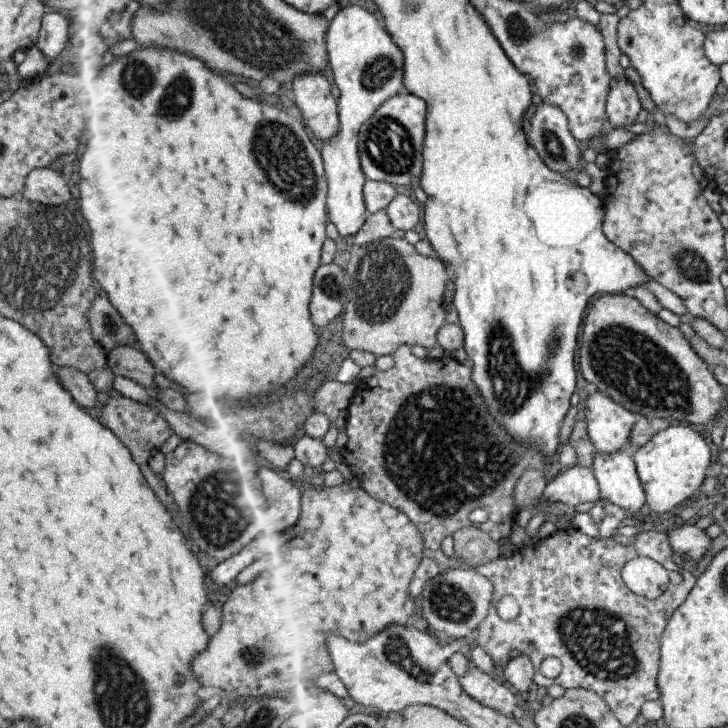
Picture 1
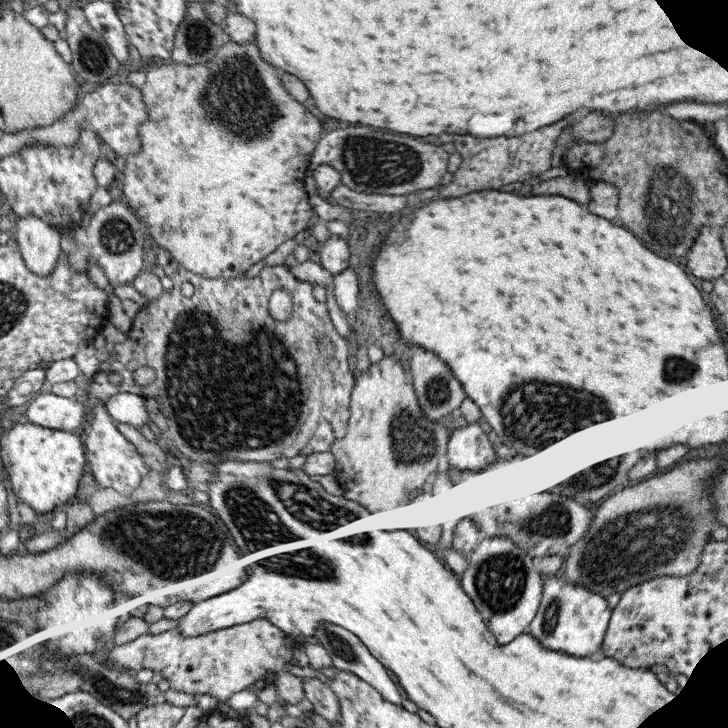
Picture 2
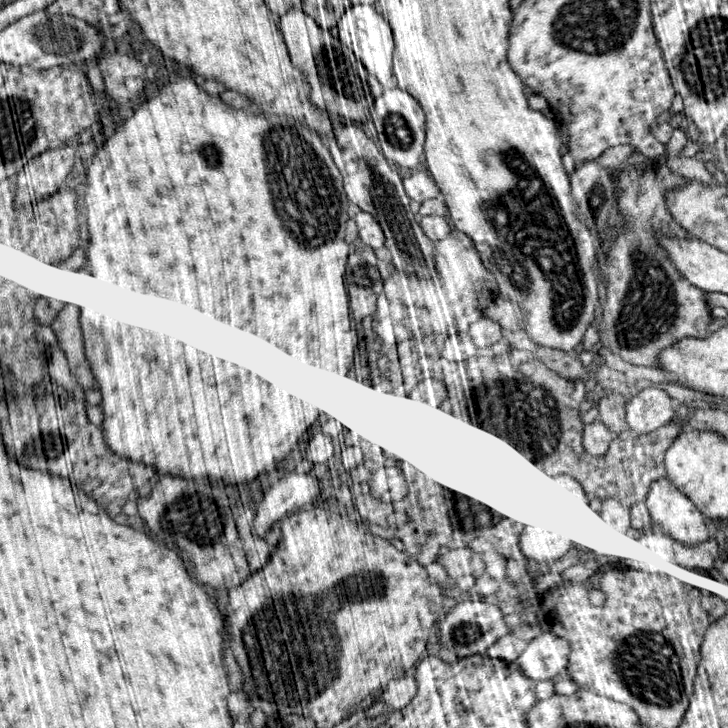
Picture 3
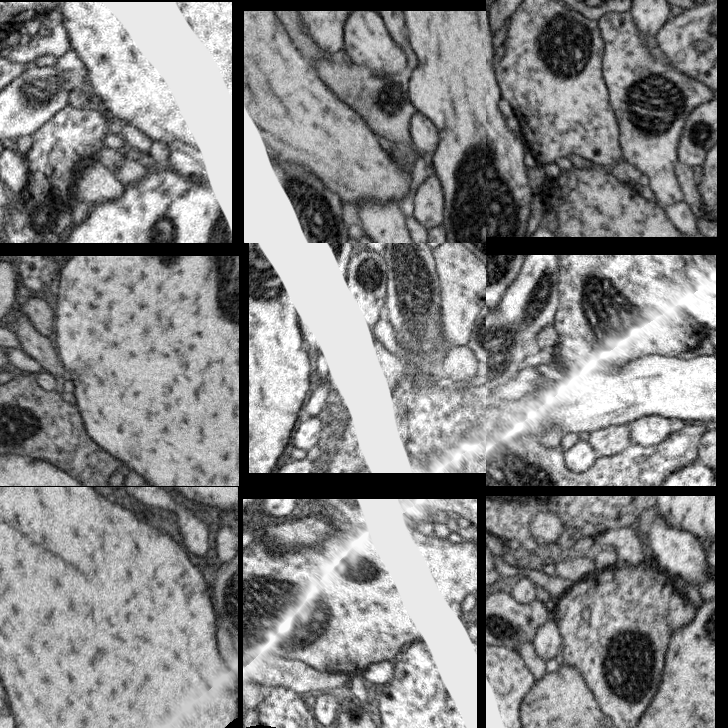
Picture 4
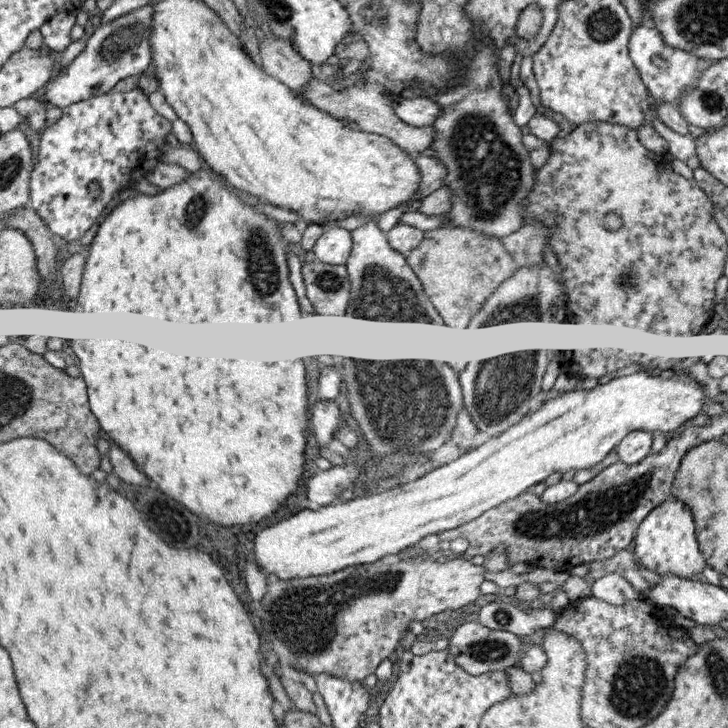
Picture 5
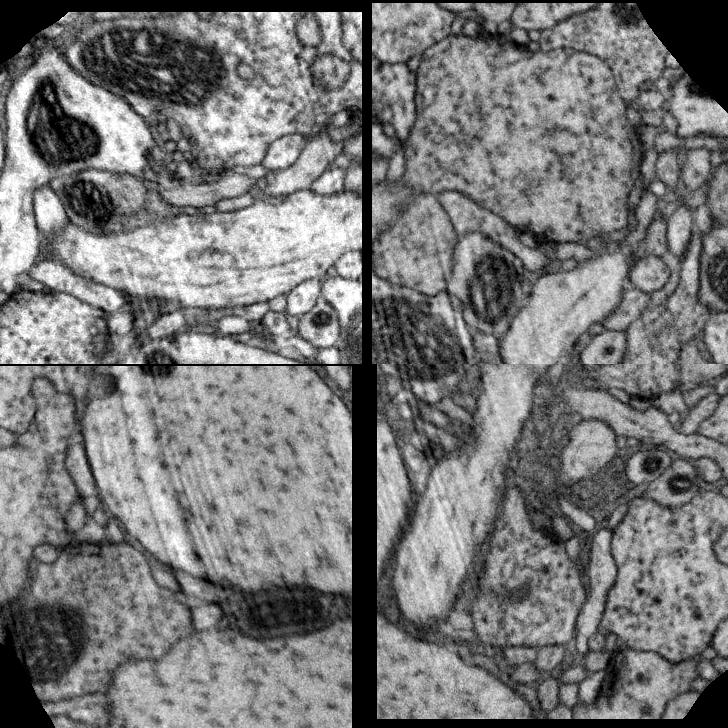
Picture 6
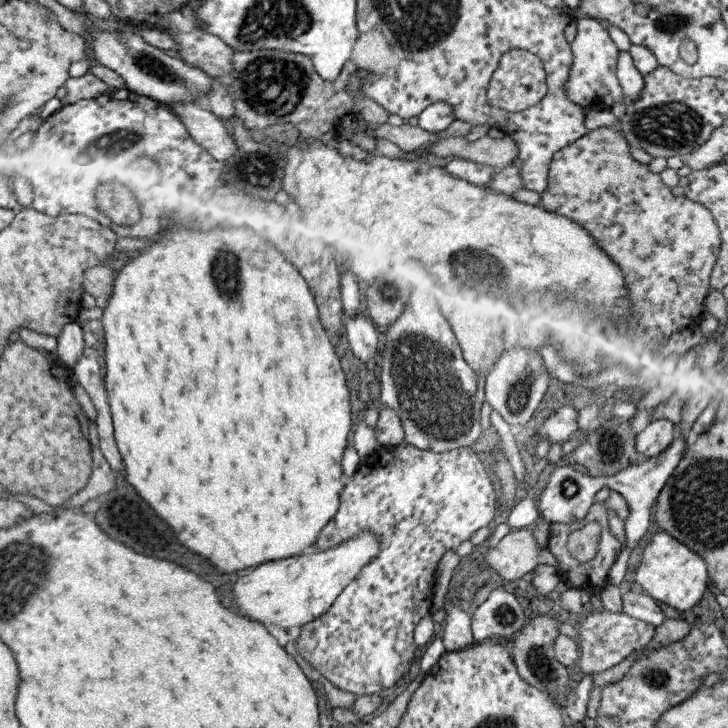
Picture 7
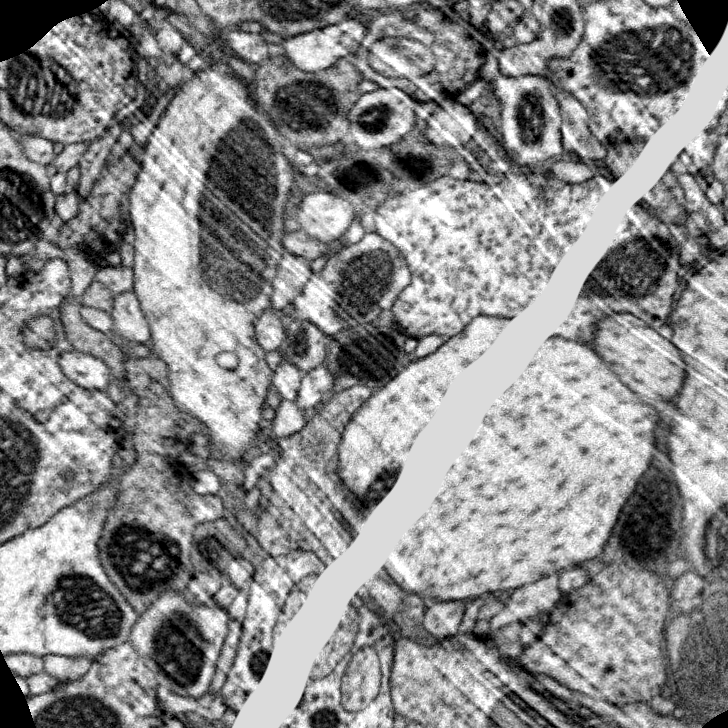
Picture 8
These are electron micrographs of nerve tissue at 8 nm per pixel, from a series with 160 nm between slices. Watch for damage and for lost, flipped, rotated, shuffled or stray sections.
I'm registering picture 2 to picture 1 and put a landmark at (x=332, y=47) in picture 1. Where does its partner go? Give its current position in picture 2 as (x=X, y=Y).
(x=598, y=590)

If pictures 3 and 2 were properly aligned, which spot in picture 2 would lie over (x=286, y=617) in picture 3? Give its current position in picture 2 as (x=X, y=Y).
(x=262, y=145)

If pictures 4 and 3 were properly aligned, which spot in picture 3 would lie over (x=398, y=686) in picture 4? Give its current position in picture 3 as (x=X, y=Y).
(x=405, y=704)

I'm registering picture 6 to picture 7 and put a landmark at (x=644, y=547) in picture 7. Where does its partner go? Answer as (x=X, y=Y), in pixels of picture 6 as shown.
(x=711, y=352)

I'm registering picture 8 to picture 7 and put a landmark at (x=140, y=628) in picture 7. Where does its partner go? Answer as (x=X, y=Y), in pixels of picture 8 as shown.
(x=725, y=431)

